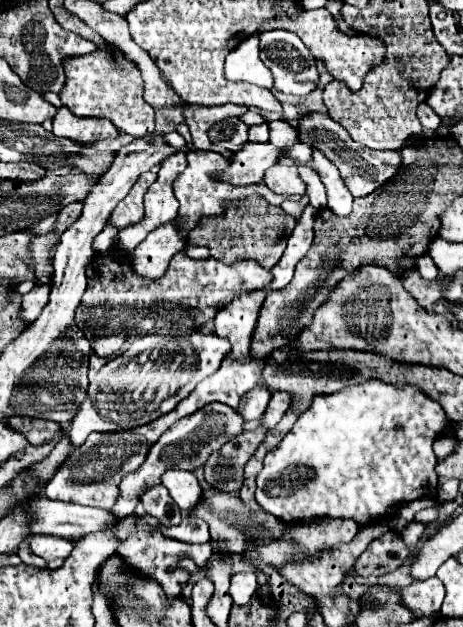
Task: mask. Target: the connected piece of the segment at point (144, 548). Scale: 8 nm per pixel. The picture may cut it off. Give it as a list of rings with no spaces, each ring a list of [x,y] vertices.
[[[139,516],[135,518],[135,524],[137,524],[137,528],[129,534],[127,542],[123,544],[123,548],[119,548],[119,550],[117,550],[117,554],[119,554],[119,556],[123,556],[123,558],[125,558],[125,562],[127,562],[127,566],[129,566],[129,568],[133,568],[137,574],[153,576],[153,578],[155,578],[155,580],[157,580],[157,582],[165,588],[165,592],[167,592],[167,596],[169,596],[169,598],[179,596],[179,594],[181,594],[183,584],[185,584],[185,582],[187,582],[187,578],[189,578],[189,572],[185,572],[185,570],[177,568],[179,558],[189,556],[189,558],[193,558],[193,560],[197,562],[197,566],[203,570],[203,568],[205,568],[205,560],[207,560],[207,558],[211,556],[211,552],[213,552],[213,546],[211,546],[211,544],[189,546],[189,544],[181,544],[181,542],[177,542],[177,540],[165,538],[165,536],[161,536],[159,532],[149,532],[147,522],[145,522],[143,518],[139,518]]]

